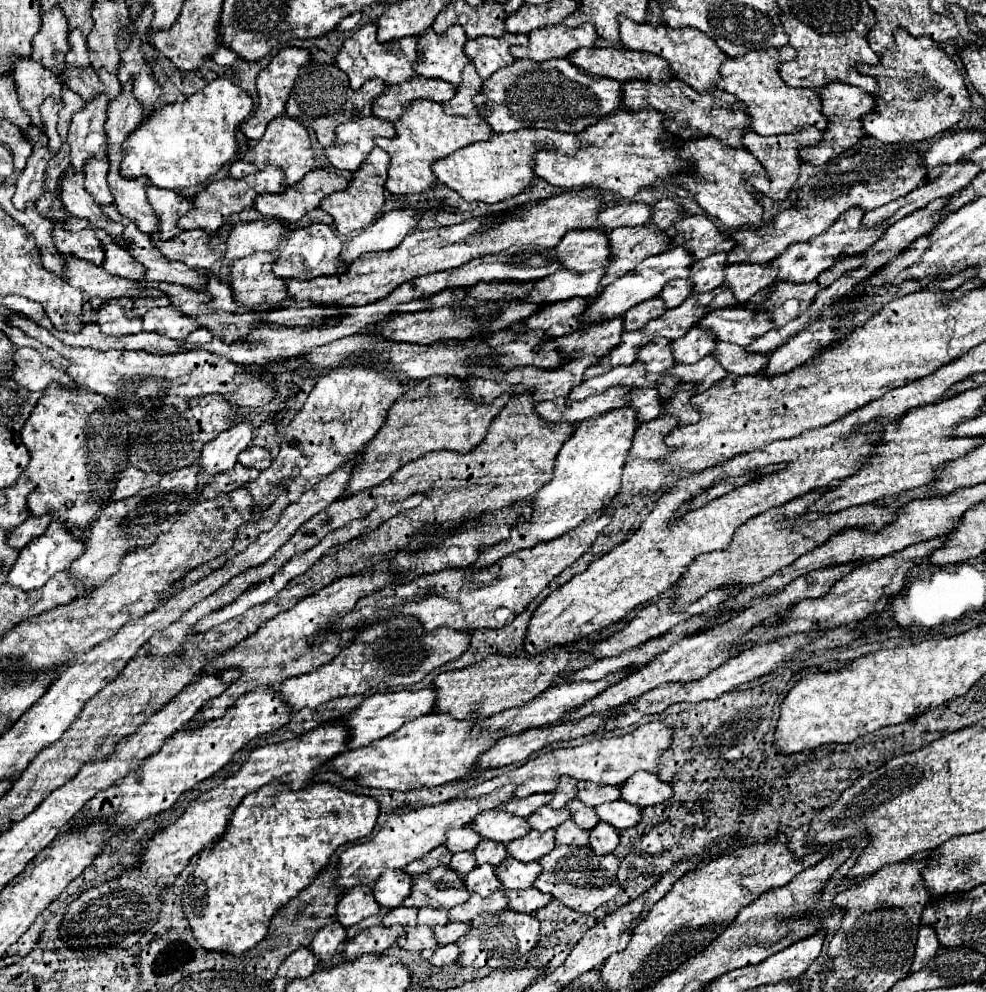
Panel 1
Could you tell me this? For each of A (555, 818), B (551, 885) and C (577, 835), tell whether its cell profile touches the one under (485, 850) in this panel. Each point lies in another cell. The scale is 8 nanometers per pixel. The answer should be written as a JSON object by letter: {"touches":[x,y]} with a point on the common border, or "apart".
{"A":"apart","B":"apart","C":"apart"}

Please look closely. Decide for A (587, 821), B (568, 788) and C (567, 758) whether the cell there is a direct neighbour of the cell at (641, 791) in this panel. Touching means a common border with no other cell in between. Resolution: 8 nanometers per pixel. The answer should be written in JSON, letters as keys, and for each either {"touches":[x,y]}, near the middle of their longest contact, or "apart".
{"A":"apart","B":"apart","C":{"touches":[636,773]}}

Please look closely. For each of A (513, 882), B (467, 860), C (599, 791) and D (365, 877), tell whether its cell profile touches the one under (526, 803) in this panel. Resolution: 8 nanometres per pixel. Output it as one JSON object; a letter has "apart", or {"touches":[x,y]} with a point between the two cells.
{"A":"apart","B":"apart","C":"apart","D":{"touches":[508,801]}}

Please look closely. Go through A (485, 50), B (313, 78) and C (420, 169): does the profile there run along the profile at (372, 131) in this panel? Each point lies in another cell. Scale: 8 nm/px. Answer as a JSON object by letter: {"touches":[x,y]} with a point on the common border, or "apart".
{"A":"apart","B":{"touches":[344,122]},"C":{"touches":[384,136]}}

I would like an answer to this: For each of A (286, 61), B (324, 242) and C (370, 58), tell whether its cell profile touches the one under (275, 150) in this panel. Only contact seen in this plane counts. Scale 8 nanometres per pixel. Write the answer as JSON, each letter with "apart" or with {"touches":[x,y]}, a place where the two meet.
{"A":{"touches":[266,127]},"B":"apart","C":"apart"}

